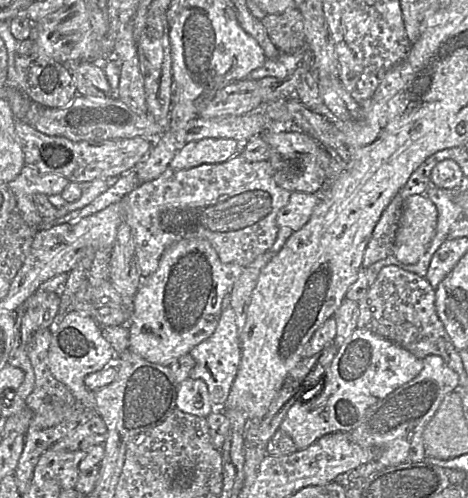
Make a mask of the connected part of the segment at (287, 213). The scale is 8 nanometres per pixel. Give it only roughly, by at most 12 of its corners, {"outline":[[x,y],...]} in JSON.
{"outline":[[293,192],[277,225],[293,233],[310,220],[319,194]]}

